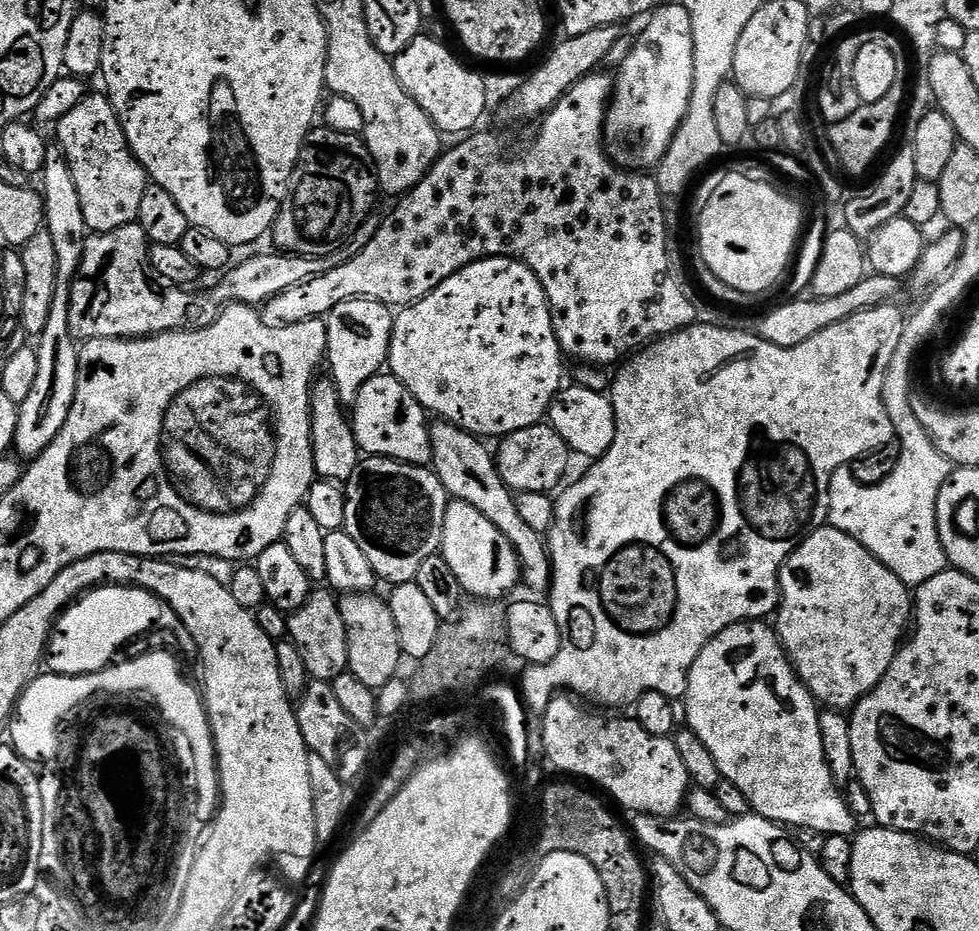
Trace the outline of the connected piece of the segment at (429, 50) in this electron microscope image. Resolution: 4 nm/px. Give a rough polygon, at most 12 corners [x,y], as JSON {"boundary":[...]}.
{"boundary":[[421,34],[395,56],[398,82],[441,133],[468,134],[489,85]]}

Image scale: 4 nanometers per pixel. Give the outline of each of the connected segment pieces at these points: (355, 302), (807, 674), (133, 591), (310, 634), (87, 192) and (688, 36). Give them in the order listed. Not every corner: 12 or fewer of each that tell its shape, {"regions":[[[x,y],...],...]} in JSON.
{"regions":[[[377,300],[334,306],[327,367],[341,402],[388,363],[394,312]],[[814,530],[780,571],[776,634],[825,709],[902,647],[914,596],[866,546]],[[101,586],[61,612],[47,671],[87,676],[147,633],[159,599]],[[313,591],[287,617],[309,677],[348,671],[339,599]],[[107,95],[57,121],[93,233],[139,217],[150,181]],[[683,3],[647,17],[615,69],[609,157],[652,170],[694,90]]]}

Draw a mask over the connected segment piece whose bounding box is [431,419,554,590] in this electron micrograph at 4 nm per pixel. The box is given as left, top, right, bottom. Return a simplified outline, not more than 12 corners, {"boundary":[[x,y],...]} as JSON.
{"boundary":[[437,419],[431,467],[516,547],[525,585],[551,589],[545,537],[518,512],[481,437]]}

